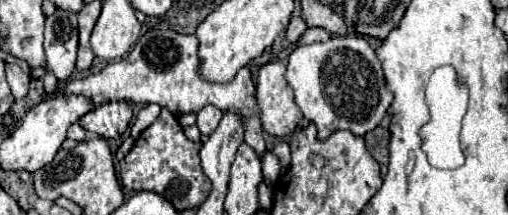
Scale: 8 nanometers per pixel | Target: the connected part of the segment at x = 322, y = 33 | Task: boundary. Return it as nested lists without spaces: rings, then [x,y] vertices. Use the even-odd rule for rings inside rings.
[[[307,28],[307,32],[293,46],[311,44],[311,42],[327,42],[329,38],[331,38],[331,34],[327,30],[323,30],[323,28]]]

